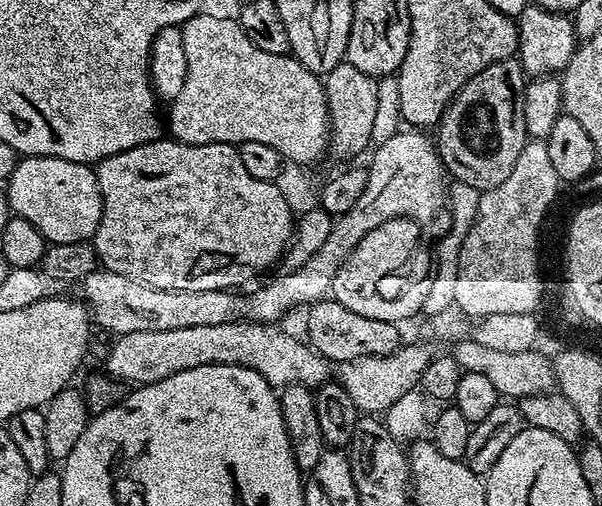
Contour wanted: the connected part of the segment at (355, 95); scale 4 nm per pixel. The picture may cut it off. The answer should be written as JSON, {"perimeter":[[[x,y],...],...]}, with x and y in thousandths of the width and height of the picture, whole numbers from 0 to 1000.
{"perimeter":[[[568,123],[543,142],[537,182],[543,188],[543,231],[547,237],[547,298],[576,314],[596,306],[610,289],[618,289],[620,239],[626,217],[626,162],[618,150],[586,136],[580,123]]]}

